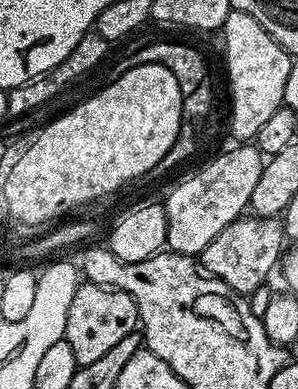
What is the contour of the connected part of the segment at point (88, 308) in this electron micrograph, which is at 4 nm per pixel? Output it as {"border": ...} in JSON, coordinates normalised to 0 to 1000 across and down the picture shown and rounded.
{"border":[[[268,730],[245,761],[245,781],[232,781],[232,823],[218,823],[218,877],[245,895],[255,943],[312,936],[312,925],[339,925],[379,884],[419,874],[419,864],[456,856],[470,835],[460,781],[419,751],[376,746],[366,735],[312,735]]]}

